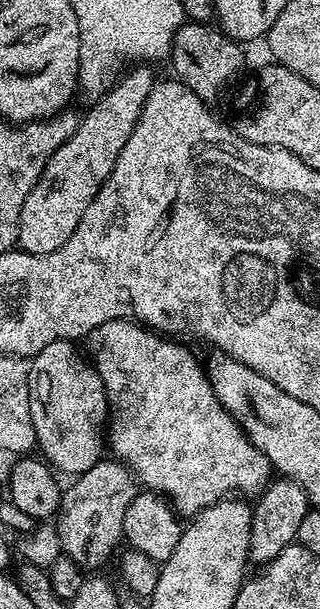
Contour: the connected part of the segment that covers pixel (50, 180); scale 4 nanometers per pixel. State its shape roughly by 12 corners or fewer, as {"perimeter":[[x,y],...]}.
{"perimeter":[[118,78],[21,207],[18,248],[57,251],[109,179],[157,84]]}

